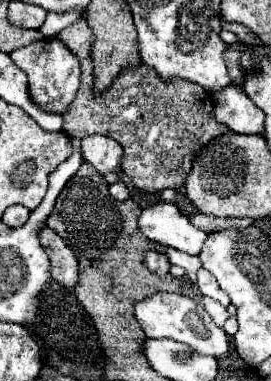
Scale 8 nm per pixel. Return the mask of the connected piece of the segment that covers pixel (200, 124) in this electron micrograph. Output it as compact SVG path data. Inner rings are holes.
M85 20L65 28L59 36L57 36L81 62L81 86L77 90L77 96L73 100L73 108L69 108L63 114L63 130L69 136L77 136L77 138L87 138L91 134L105 134L115 138L121 146L123 146L123 172L131 178L133 186L137 190L143 192L159 192L165 188L183 188L185 178L189 176L189 170L193 168L193 160L195 156L219 134L229 132L227 126L219 124L213 118L213 100L211 94L205 92L201 86L187 82L187 80L177 80L173 78L173 82L163 82L159 80L159 76L147 68L145 64L139 64L135 70L125 70L119 74L119 78L113 82L113 86L95 96L93 94L93 62L91 62L91 42L93 42L93 32L87 26Z

